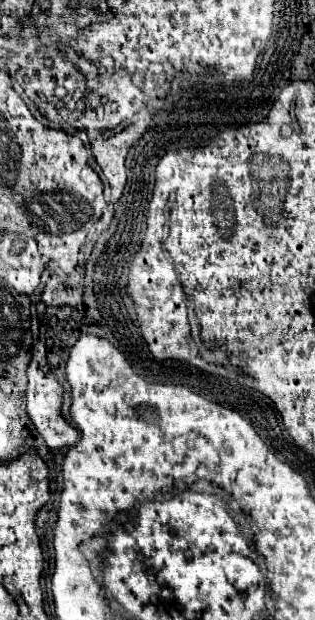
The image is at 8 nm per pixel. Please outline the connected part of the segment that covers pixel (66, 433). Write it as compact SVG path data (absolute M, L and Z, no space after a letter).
M35 353L29 367L27 367L27 377L29 377L29 385L27 385L27 413L37 429L37 433L45 439L49 449L61 449L61 447L71 447L77 443L79 433L61 417L61 393L63 387L57 383L55 375L51 373L47 361L45 361L45 353Z

